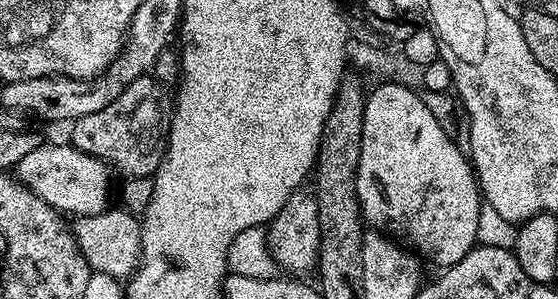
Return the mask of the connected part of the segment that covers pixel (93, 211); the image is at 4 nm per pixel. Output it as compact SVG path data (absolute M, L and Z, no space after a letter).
M45 141L39 149L31 149L31 153L27 153L27 157L23 157L23 161L16 164L16 178L66 216L97 215L110 206L110 164L95 155L80 151L68 142L65 143Z

